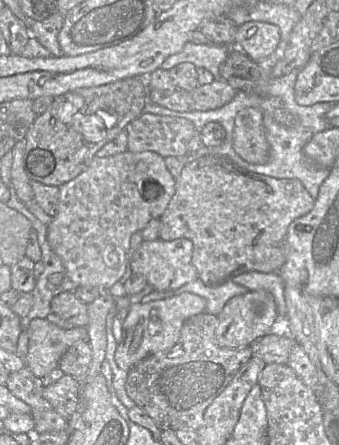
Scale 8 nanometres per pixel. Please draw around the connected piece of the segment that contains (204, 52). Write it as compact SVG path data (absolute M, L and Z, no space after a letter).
M187 42L183 49L164 60L161 68L170 70L174 66L189 62L194 64L197 68L205 68L212 73L215 79L220 79L219 67L227 58L229 53L229 46L207 43L196 44Z

